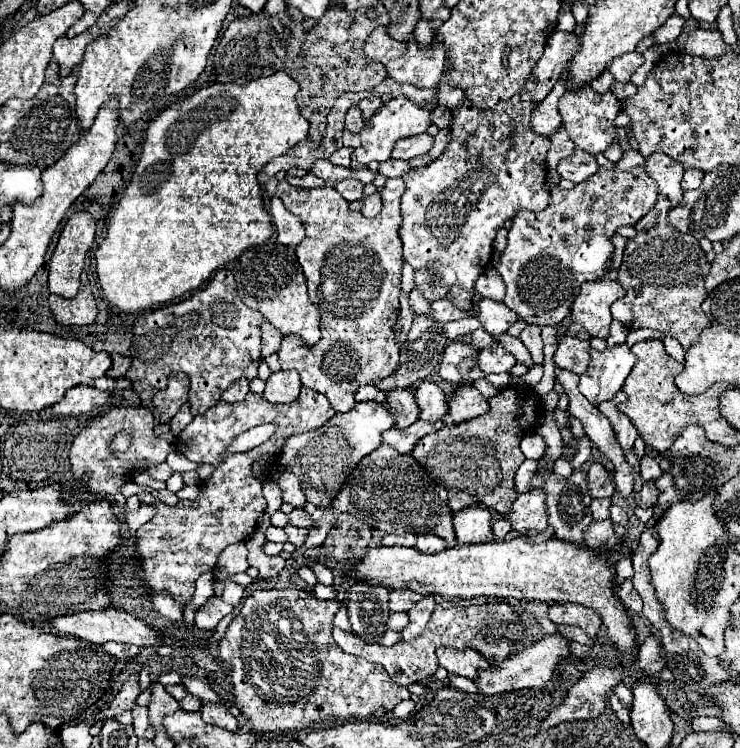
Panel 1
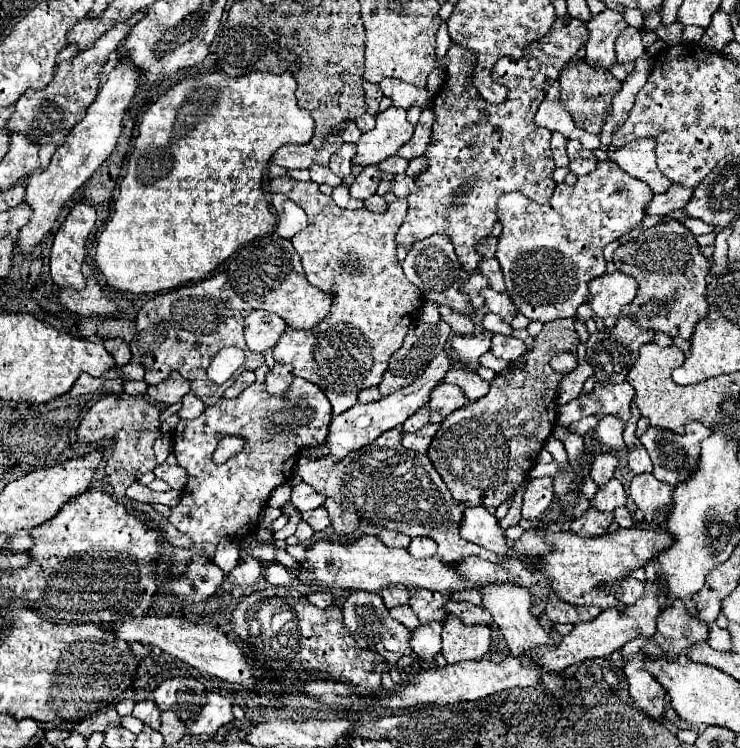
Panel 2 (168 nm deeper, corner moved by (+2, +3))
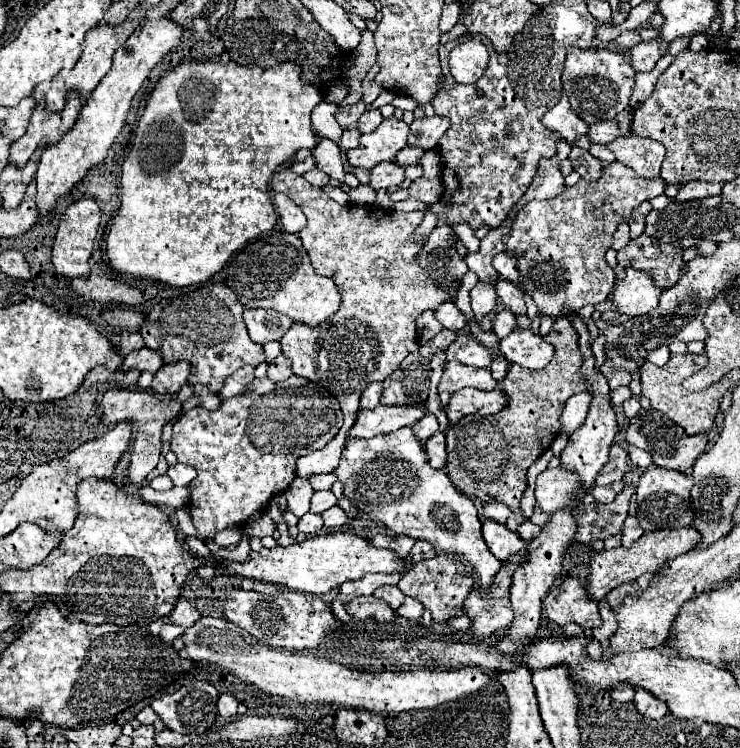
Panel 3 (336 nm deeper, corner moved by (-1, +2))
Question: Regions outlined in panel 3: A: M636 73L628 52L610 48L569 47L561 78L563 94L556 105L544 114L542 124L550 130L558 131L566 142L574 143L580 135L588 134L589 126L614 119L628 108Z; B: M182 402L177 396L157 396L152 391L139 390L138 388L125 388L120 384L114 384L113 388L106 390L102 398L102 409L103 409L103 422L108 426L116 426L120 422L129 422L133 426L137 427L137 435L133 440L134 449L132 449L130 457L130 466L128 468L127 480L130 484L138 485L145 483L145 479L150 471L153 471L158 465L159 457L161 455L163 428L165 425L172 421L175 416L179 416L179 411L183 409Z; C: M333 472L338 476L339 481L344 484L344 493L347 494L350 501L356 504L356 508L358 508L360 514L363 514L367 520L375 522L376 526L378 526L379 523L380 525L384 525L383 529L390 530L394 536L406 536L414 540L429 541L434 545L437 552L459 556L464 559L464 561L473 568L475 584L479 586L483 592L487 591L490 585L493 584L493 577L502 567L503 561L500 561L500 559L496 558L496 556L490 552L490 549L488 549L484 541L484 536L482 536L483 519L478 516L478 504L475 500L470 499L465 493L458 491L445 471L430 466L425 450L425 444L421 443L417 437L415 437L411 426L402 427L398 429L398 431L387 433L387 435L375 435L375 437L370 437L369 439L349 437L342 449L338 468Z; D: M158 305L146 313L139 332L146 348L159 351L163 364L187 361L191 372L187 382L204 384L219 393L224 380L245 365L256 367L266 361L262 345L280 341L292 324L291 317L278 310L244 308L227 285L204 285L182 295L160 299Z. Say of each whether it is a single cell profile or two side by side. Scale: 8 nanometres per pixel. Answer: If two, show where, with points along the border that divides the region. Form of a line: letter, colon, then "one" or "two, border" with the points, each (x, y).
A: two, border (563, 94), (567, 98), (569, 106), (589, 125)
B: one
C: one
D: two, border (244, 308), (242, 319), (248, 335), (261, 346)

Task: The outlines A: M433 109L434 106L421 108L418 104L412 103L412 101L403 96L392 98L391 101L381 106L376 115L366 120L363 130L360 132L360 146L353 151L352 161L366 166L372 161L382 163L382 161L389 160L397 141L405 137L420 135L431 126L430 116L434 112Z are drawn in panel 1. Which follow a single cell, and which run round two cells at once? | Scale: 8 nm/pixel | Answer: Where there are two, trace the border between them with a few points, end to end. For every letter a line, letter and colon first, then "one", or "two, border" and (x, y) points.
A: one

